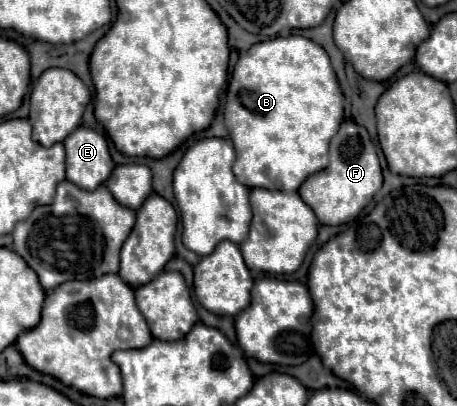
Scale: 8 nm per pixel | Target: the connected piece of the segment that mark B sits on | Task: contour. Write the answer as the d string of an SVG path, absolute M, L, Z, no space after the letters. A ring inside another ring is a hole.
M302 35L274 37L252 45L240 55L228 83L224 119L236 149L232 171L236 179L254 189L298 191L302 181L328 165L328 145L344 119L344 95L326 51Z

